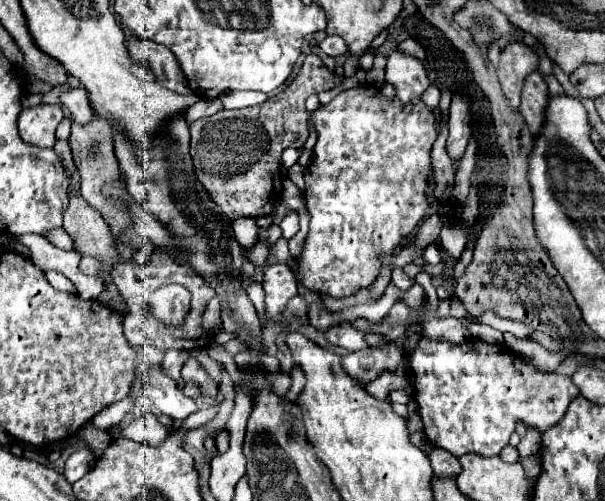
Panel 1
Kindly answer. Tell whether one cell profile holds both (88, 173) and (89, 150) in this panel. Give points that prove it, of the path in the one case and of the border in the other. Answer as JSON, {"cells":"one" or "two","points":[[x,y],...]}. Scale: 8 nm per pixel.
{"cells":"one","points":[[91,162]]}

